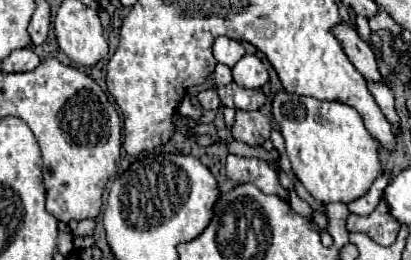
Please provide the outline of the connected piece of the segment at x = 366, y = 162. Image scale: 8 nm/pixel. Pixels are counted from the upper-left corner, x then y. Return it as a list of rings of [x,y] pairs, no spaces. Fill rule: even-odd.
[[[282,91],[274,97],[272,115],[284,135],[292,171],[318,201],[354,201],[362,197],[382,173],[378,141],[366,131],[356,109],[338,101],[318,101]]]

